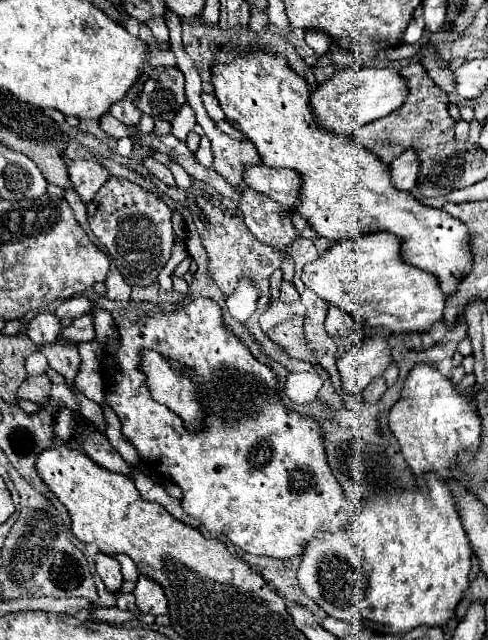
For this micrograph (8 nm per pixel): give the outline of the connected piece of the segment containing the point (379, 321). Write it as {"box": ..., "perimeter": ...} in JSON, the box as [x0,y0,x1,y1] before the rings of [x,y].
{"box":[301,231,445,333],"perimeter":[[[375,231],[361,239],[349,239],[349,241],[337,241],[331,249],[327,249],[323,255],[319,255],[317,261],[303,267],[301,281],[307,289],[311,289],[315,295],[325,299],[329,305],[335,305],[339,309],[345,309],[351,313],[359,323],[371,325],[371,327],[387,327],[395,333],[423,333],[433,327],[433,323],[443,319],[443,307],[445,307],[445,295],[439,289],[437,277],[405,263],[401,255],[403,241],[397,239],[397,235],[389,235],[385,231]]]}

